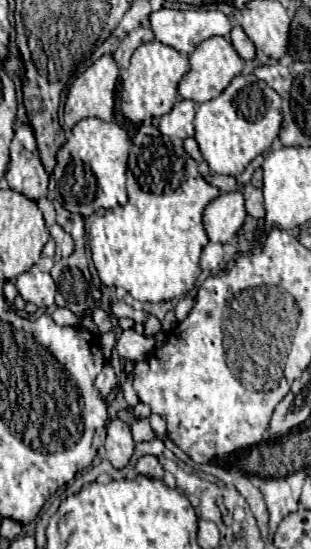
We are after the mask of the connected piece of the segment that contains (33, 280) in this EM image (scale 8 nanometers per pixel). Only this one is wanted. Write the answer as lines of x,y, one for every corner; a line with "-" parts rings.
38,267
28,269
16,279
16,289
24,301
34,303
36,307
52,307
56,295
56,283
50,273
40,271

